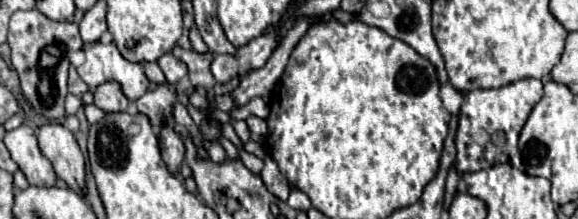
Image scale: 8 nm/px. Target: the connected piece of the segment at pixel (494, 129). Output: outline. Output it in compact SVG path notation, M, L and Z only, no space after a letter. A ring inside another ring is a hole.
M521 79L499 89L475 89L465 93L459 113L459 129L455 137L457 171L475 173L499 163L507 163L509 153L517 145L519 133L531 109L541 97L543 97L543 83L539 79Z

